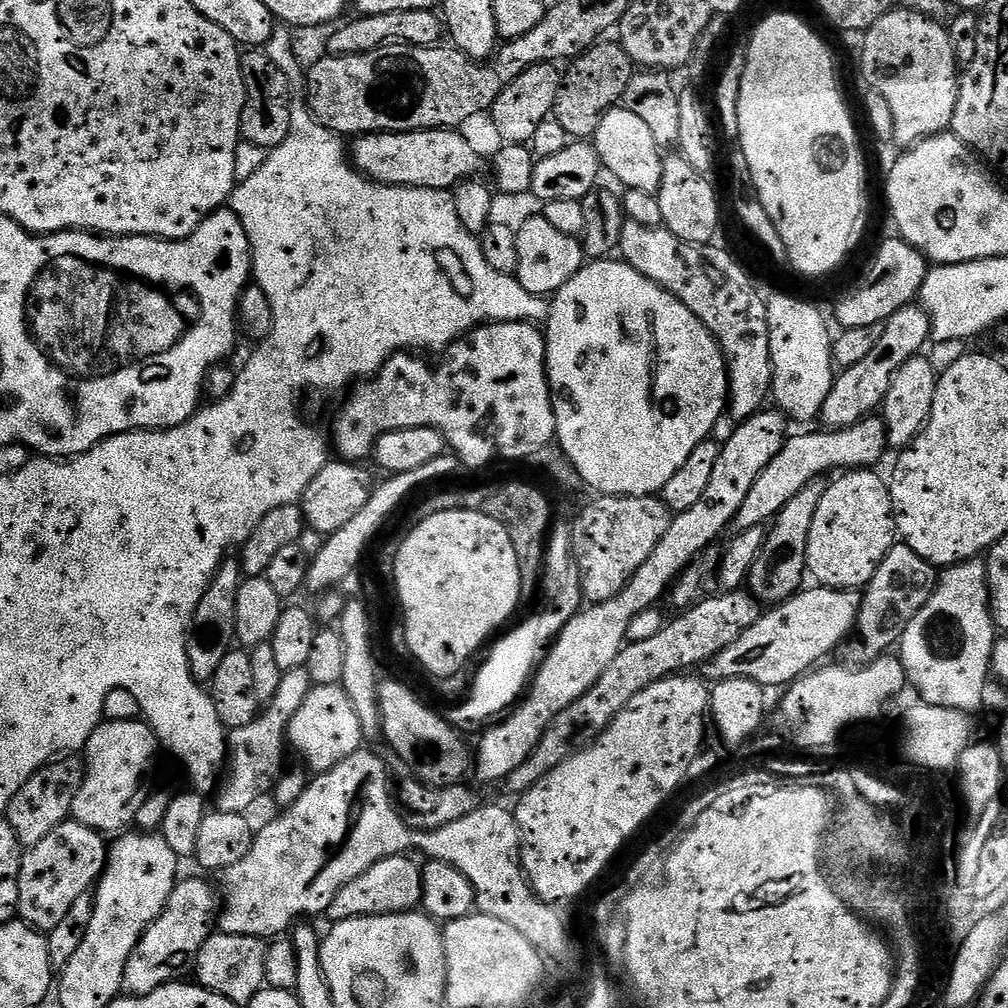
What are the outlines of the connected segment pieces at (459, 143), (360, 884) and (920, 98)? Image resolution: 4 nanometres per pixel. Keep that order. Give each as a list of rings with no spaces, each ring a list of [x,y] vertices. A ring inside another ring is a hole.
[[[431,128],[430,130],[422,130],[421,132],[370,132],[367,136],[358,136],[351,141],[350,144],[350,163],[357,172],[373,180],[376,184],[389,184],[390,186],[402,186],[403,188],[429,188],[430,190],[452,190],[457,184],[464,180],[470,180],[481,175],[480,171],[485,171],[486,160],[480,157],[480,152],[463,136],[463,131],[449,130],[447,128]]]
[[[407,855],[387,856],[382,862],[374,862],[366,874],[358,874],[354,882],[346,882],[338,894],[334,894],[334,902],[330,902],[326,916],[329,921],[349,920],[363,916],[385,916],[399,912],[413,911],[422,898],[421,865],[408,860]]]
[[[893,10],[878,18],[878,22],[874,22],[874,26],[863,33],[862,40],[864,49],[860,52],[860,68],[864,71],[865,82],[869,84],[867,87],[886,98],[887,105],[890,106],[894,116],[895,143],[911,146],[927,136],[949,131],[954,106],[958,102],[961,78],[949,29],[931,16],[907,10]]]

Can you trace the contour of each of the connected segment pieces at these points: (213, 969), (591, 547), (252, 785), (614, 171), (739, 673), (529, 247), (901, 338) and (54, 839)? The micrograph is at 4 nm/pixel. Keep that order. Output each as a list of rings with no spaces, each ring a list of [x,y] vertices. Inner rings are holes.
[[[217,931],[208,937],[202,950],[198,950],[194,969],[195,983],[214,994],[222,994],[222,998],[238,1006],[247,1006],[259,994],[261,988],[265,987],[265,978],[266,944],[261,937]]]
[[[600,494],[595,499],[593,504],[585,506],[580,520],[571,521],[572,557],[580,572],[580,589],[589,605],[606,602],[622,591],[638,566],[650,558],[654,546],[662,542],[662,534],[666,534],[673,517],[659,495]]]
[[[299,668],[284,673],[279,682],[278,691],[269,705],[261,709],[261,713],[250,726],[233,728],[228,735],[228,755],[226,767],[218,788],[217,809],[224,813],[250,812],[250,808],[264,796],[273,793],[277,781],[283,775],[284,748],[286,752],[287,730],[306,696],[313,688],[308,668]]]
[[[622,106],[609,110],[602,118],[594,137],[594,147],[600,156],[600,163],[612,176],[617,176],[624,183],[625,189],[659,192],[664,173],[664,156],[654,134],[646,127],[646,122],[635,114],[630,114]]]
[[[805,587],[783,603],[769,607],[760,615],[758,622],[738,638],[738,642],[730,642],[726,650],[703,665],[703,675],[712,682],[746,678],[772,690],[779,684],[787,686],[799,680],[821,662],[827,661],[824,659],[852,635],[862,596],[859,591],[847,588],[811,587]]]
[[[536,214],[518,224],[516,237],[518,270],[515,278],[538,298],[551,297],[562,286],[566,286],[566,282],[570,282],[570,278],[574,278],[574,274],[578,274],[578,270],[586,263],[583,243],[570,234],[562,234],[553,224],[546,222],[542,214]]]
[[[916,302],[907,304],[885,320],[874,350],[870,350],[862,362],[843,369],[832,383],[830,394],[826,394],[826,402],[819,415],[819,419],[824,420],[823,427],[839,430],[869,419],[875,413],[872,411],[875,408],[877,411],[883,405],[886,394],[890,394],[890,382],[894,382],[894,374],[898,374],[898,370],[902,370],[902,366],[906,366],[906,362],[910,362],[913,356],[925,351],[924,343],[929,343],[931,334],[932,323],[928,311]]]
[[[71,818],[64,820],[62,826],[50,830],[38,846],[27,849],[22,858],[22,870],[18,878],[18,913],[19,919],[25,924],[35,928],[37,932],[47,934],[66,918],[66,913],[70,910],[70,905],[86,891],[89,891],[99,881],[100,875],[104,872],[104,863],[108,861],[109,845],[104,844],[105,837],[99,832],[95,832],[90,826],[82,826]]]

